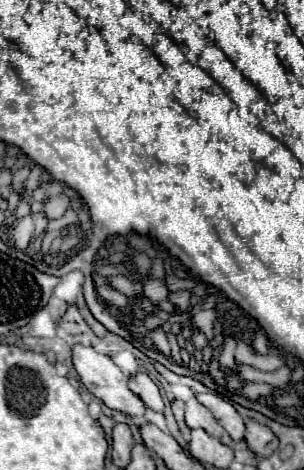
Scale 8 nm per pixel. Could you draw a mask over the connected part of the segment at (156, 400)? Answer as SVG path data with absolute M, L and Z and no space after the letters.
M136 373L128 379L128 387L140 395L140 399L146 403L146 407L154 409L154 411L164 411L164 403L162 403L162 395L158 385L144 373Z

